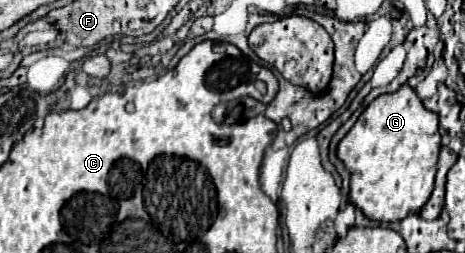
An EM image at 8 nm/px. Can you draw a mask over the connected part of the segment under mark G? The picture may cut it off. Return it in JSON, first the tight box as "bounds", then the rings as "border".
{"bounds":[338,86,442,222],"border":[[[402,86],[398,92],[378,96],[338,144],[338,158],[350,172],[350,202],[358,206],[370,220],[378,222],[396,222],[408,214],[418,214],[434,190],[436,162],[442,147],[438,128],[438,114],[426,110],[410,86]]]}

